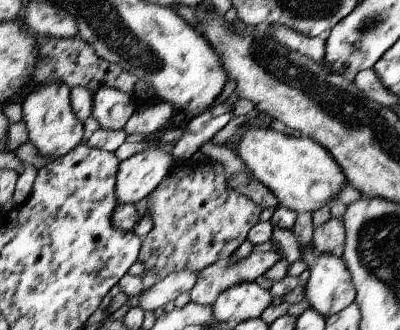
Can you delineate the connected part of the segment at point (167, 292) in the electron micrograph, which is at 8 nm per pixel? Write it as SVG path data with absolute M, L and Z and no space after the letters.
M180 270L174 274L168 274L166 278L158 279L157 282L143 290L140 296L138 307L142 310L158 310L164 308L169 302L178 298L181 293L190 292L198 280L199 272L190 272L190 270Z

